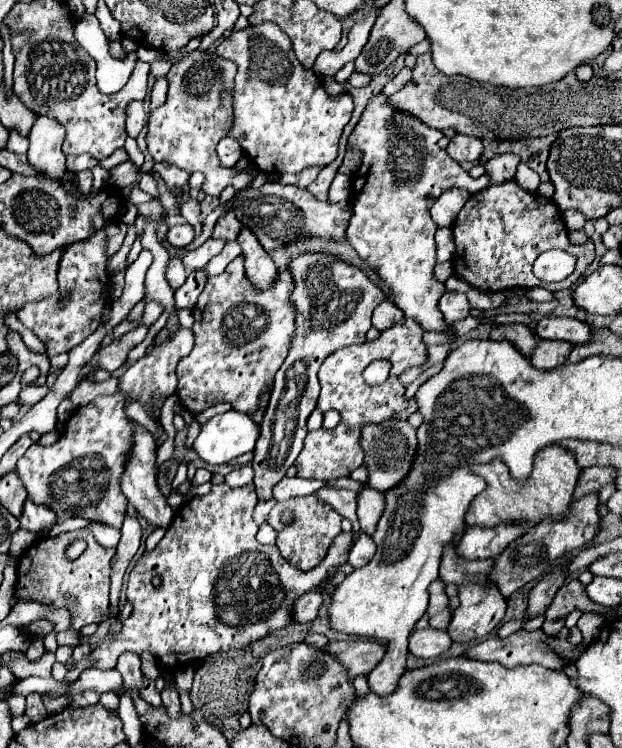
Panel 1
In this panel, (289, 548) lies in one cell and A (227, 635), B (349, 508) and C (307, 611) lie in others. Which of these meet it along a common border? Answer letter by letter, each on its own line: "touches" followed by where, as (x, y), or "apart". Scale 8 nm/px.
A: touches (316, 565)
B: touches (329, 505)
C: apart

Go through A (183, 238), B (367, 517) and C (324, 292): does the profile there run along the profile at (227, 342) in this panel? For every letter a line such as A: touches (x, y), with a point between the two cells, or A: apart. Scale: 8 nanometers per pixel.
A: apart
B: apart
C: touches (294, 317)

